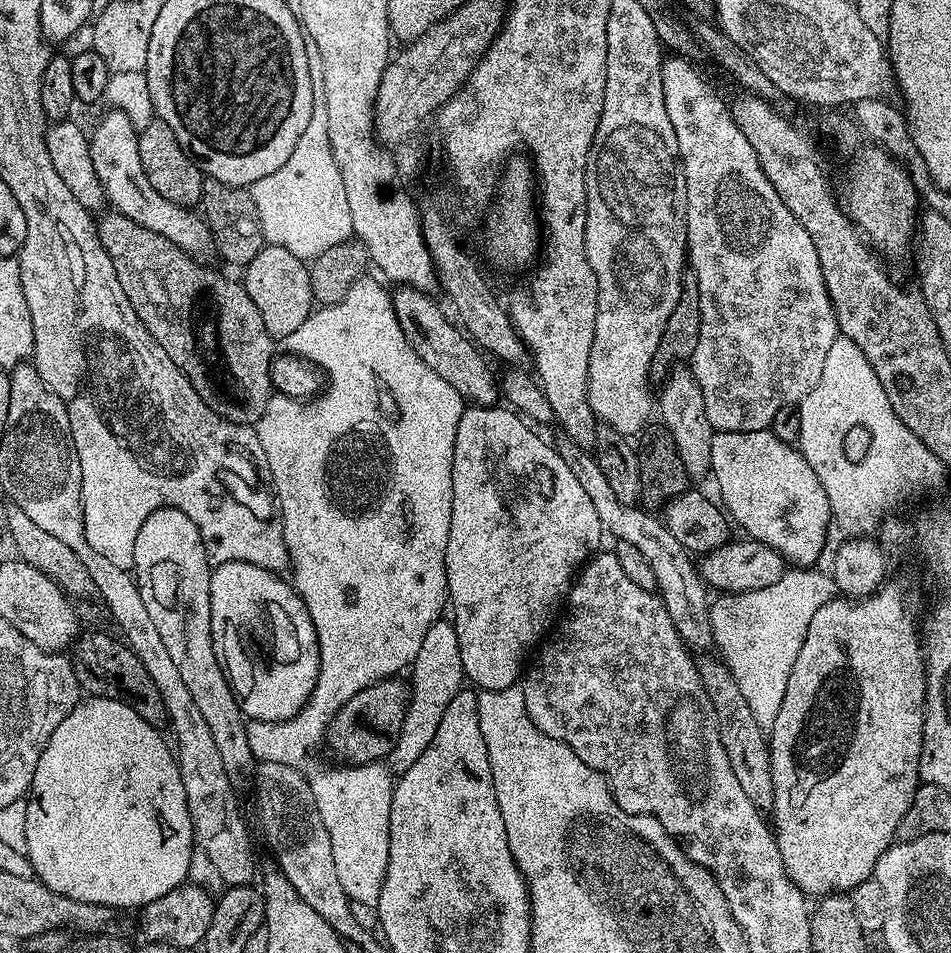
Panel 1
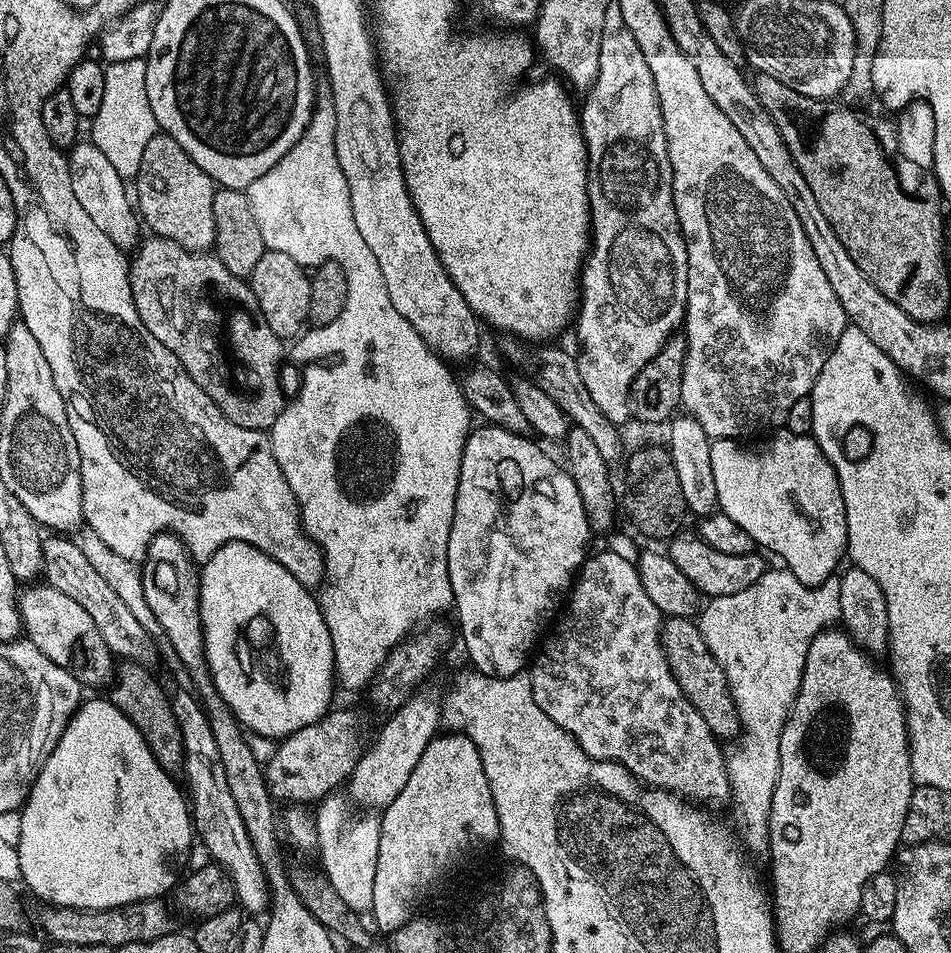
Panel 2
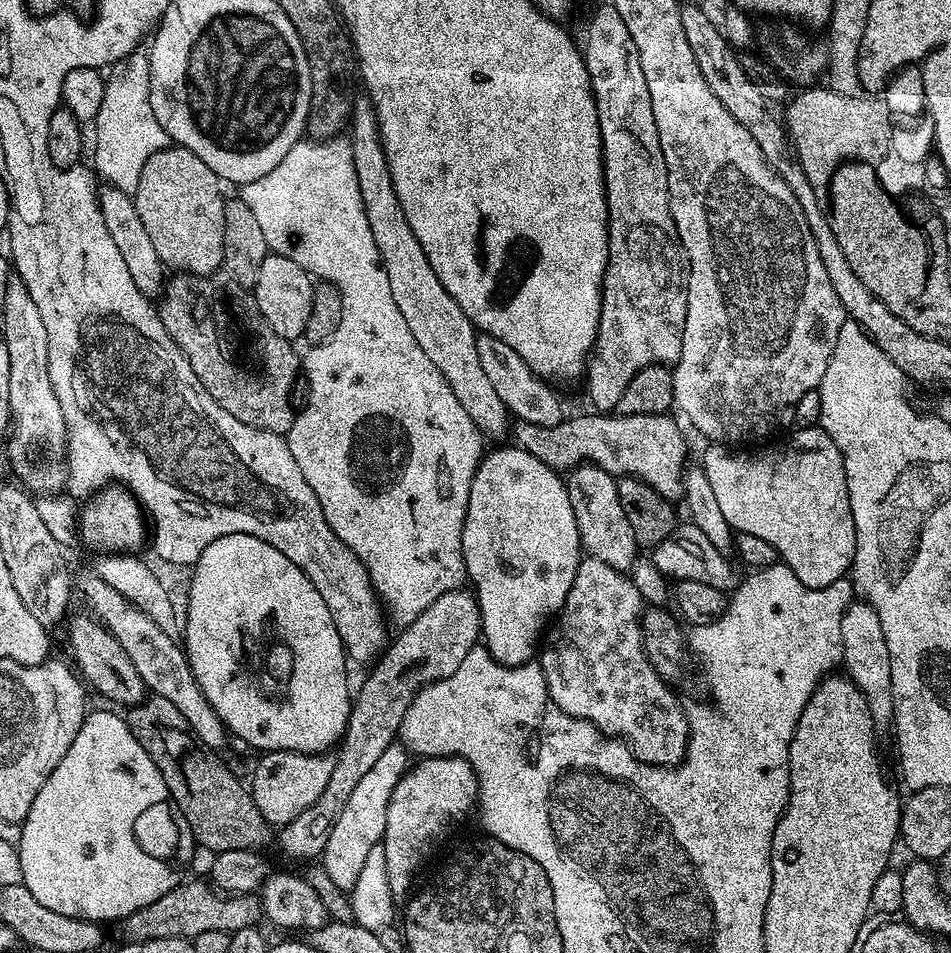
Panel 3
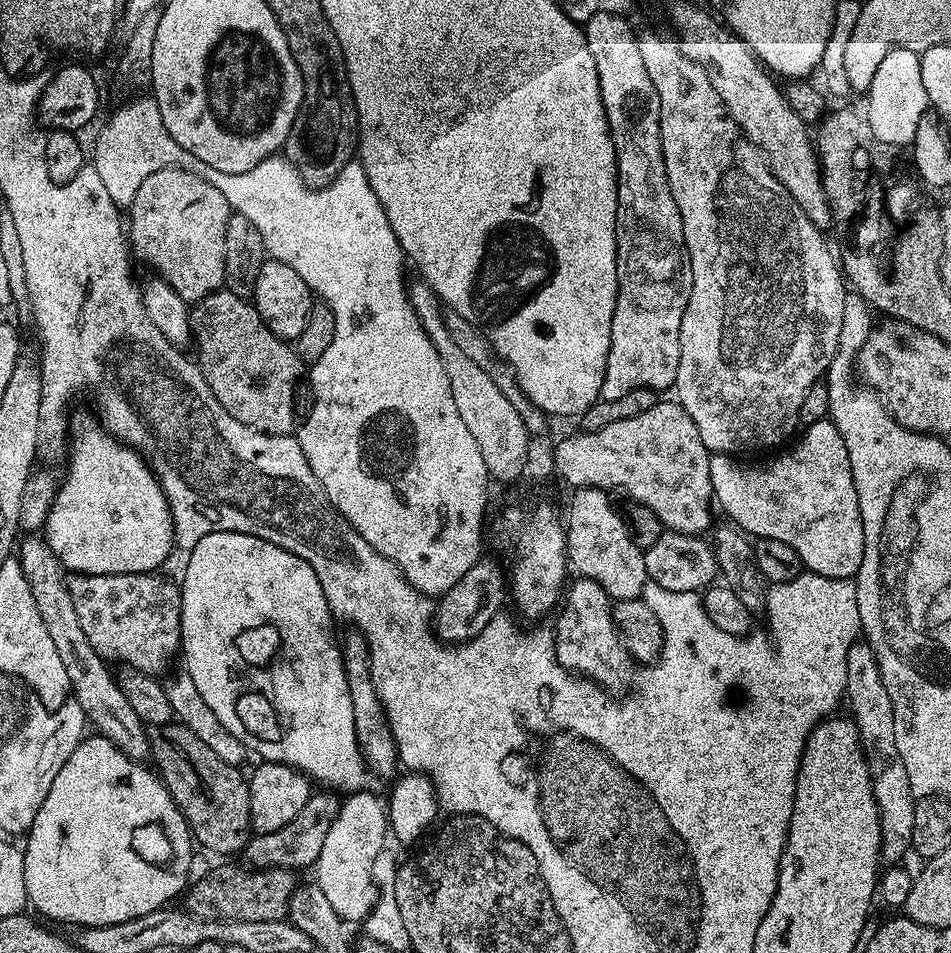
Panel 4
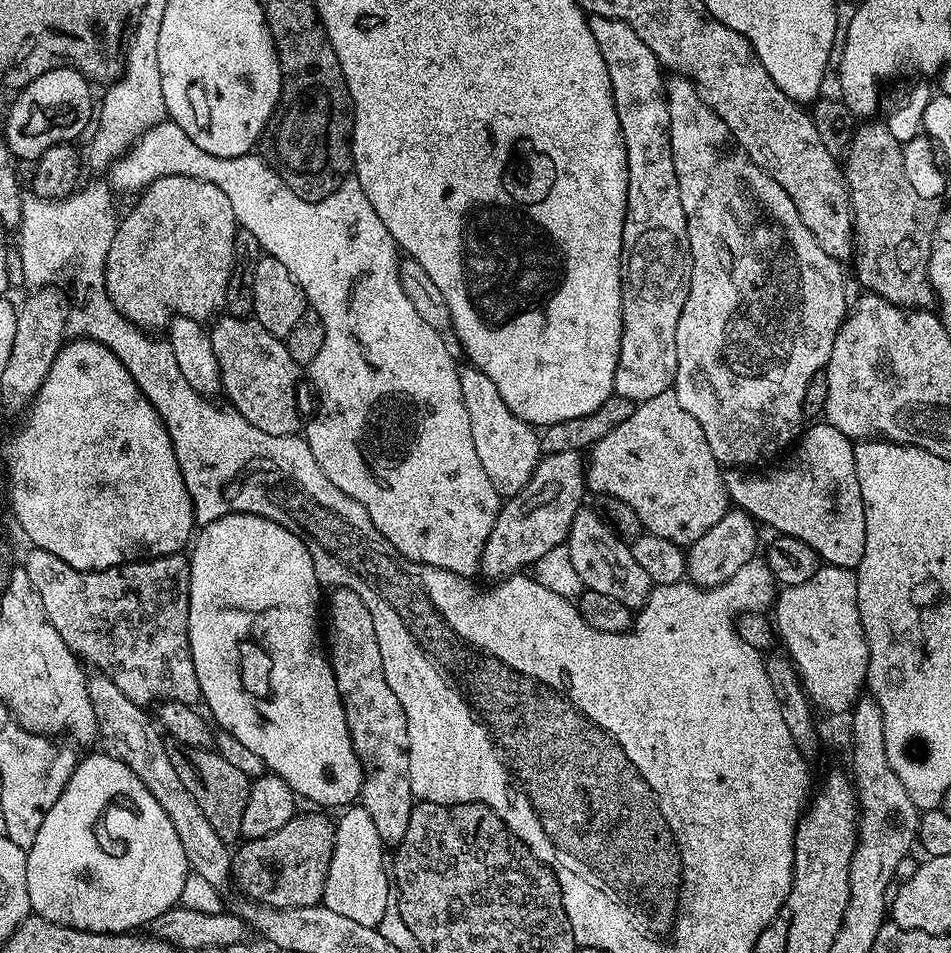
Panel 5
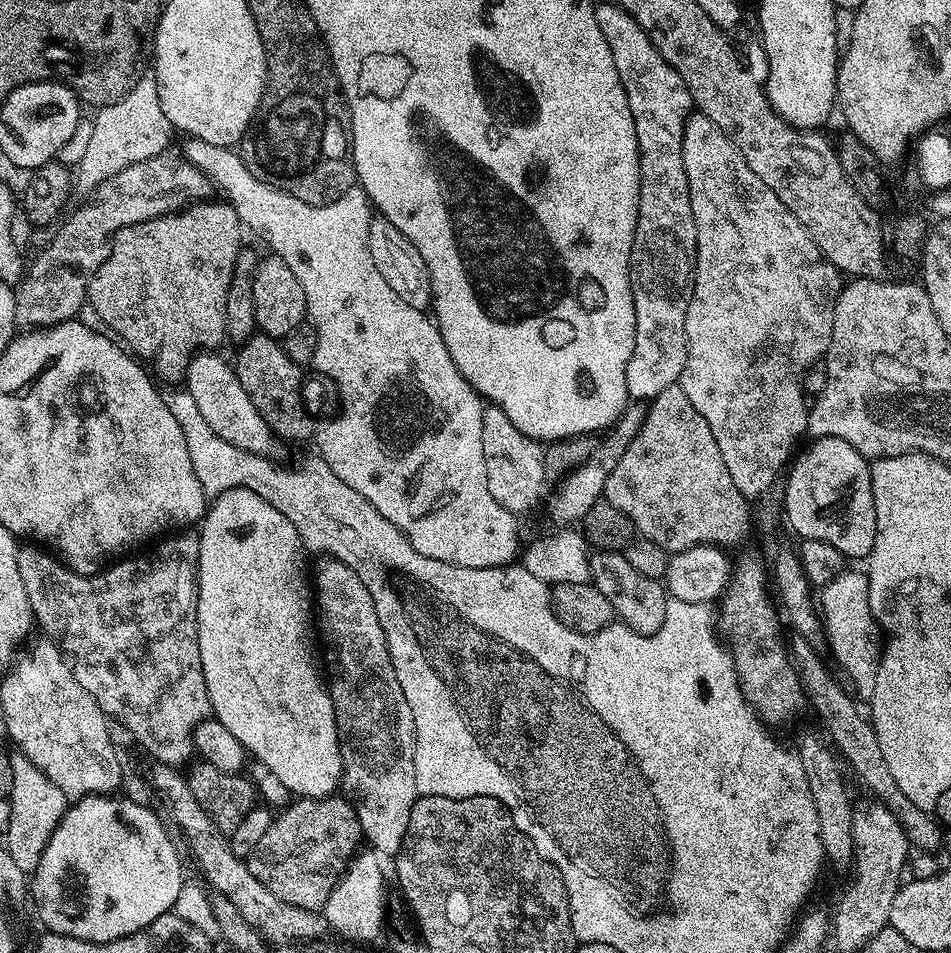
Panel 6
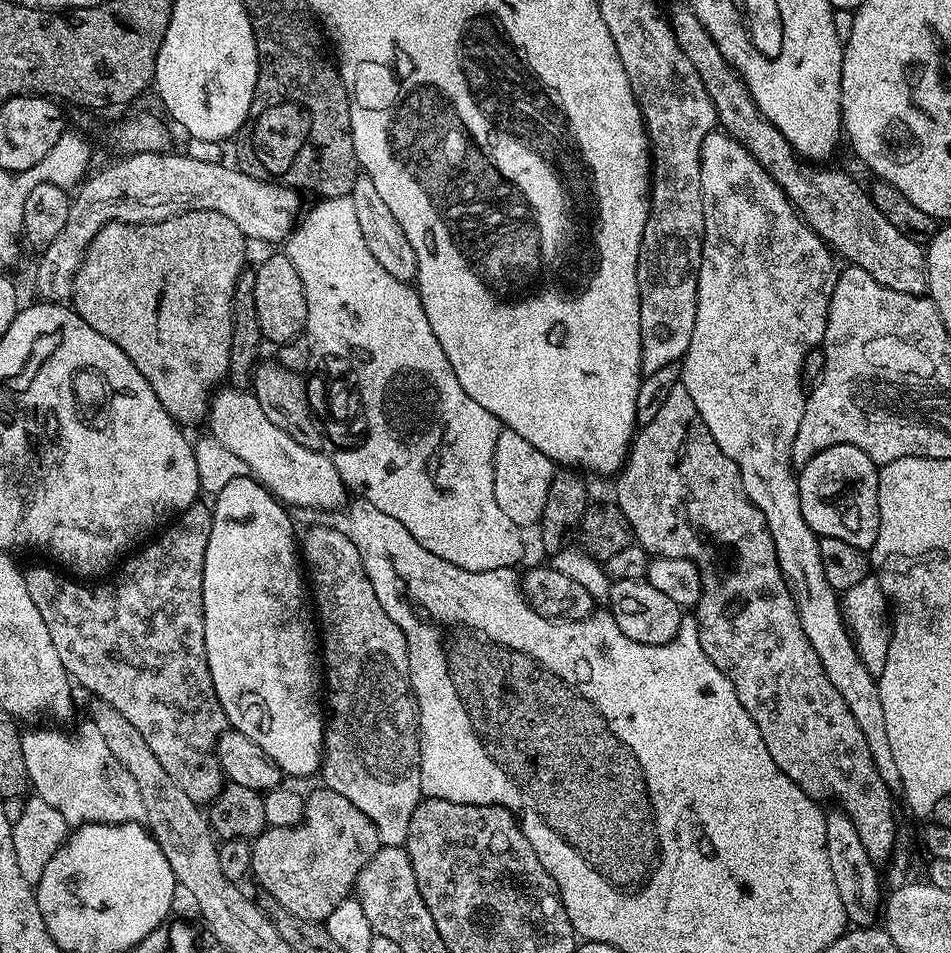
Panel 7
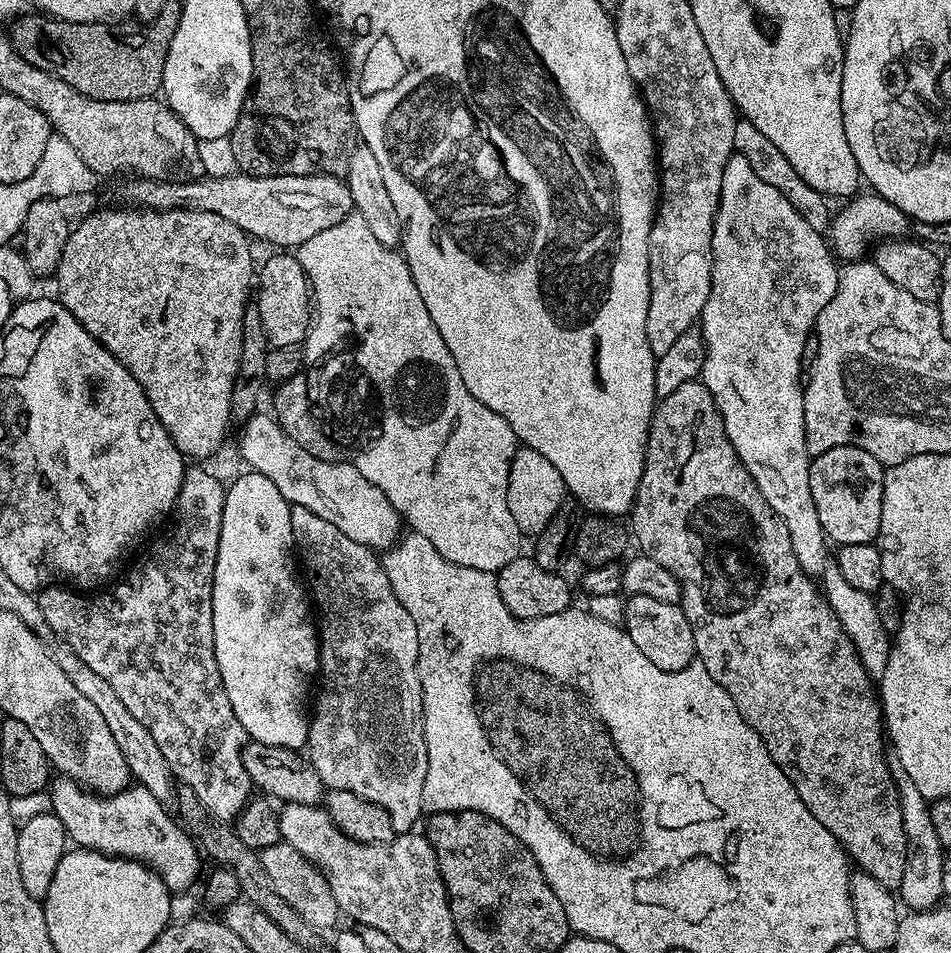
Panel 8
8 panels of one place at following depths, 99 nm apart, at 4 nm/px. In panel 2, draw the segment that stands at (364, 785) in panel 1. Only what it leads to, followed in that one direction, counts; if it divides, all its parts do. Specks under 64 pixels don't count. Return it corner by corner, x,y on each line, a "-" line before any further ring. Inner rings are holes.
333,794
319,801
314,817
319,842
318,855
324,862
322,871
339,896
354,911
369,911
374,902
375,870
378,866
378,838
380,837
380,816
364,814
352,820
348,813
349,801
343,795
-
344,800
345,801
344,801
-
348,803
348,804
347,804
-
320,808
320,809
319,809

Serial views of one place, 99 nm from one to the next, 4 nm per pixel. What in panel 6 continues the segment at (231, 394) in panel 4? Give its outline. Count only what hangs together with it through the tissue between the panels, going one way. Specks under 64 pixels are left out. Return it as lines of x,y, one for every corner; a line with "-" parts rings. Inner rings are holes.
263,334
251,336
245,344
239,345
237,352
240,353
237,354
236,360
234,359
234,367
238,382
242,382
242,390
250,394
250,402
254,402
258,414
262,414
262,418
281,441
307,442
310,438
311,423
309,405
304,404
304,396
300,393
301,365
295,364
284,353
283,343
279,339

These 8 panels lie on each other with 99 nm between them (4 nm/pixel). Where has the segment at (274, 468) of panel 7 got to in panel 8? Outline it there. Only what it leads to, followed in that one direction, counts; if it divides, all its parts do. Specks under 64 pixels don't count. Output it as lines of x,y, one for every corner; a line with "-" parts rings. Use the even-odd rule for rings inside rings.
253,414
243,421
241,428
244,429
240,432
240,456
251,471
266,474
266,478
282,490
282,498
286,498
289,504
297,504
318,514
318,518
326,518
330,526
338,526
346,538
354,538
354,542
362,546
387,550
400,539
402,521
398,510
390,506
390,500
378,490
378,486
362,478
355,463
314,458
314,454
302,450
294,438
287,436
271,415
260,415

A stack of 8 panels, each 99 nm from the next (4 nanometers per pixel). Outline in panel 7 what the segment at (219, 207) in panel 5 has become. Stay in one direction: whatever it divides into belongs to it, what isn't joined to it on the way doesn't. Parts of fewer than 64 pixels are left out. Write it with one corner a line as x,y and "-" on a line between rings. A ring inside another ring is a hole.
214,210
187,212
153,224
123,224
116,220
98,230
76,271
71,307
138,366
138,374
150,382
158,402
181,426
199,420
201,423
207,417
210,393
221,383
220,379
227,377
234,286
246,268
244,244
242,230

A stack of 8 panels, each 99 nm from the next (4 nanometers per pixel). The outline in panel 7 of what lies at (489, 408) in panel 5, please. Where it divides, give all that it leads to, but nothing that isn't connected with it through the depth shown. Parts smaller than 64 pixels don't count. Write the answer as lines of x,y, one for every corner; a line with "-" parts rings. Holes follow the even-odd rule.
504,428
498,434
496,453
494,454
494,498
498,498
498,506
505,512
506,518
514,522
521,530
539,525
542,510
546,510
546,502
550,494
552,477
558,471
542,450
534,450
526,438
514,434
514,430

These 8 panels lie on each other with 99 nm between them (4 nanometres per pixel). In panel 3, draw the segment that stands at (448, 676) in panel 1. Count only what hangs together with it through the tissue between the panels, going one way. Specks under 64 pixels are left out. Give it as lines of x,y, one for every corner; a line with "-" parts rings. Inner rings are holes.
399,742
391,744
378,757
378,762
370,766
370,771
360,779
358,786
354,786
354,791
350,793
338,822
334,822
334,830
330,830
330,838
326,842
326,850
322,857
323,868
335,886
350,890
354,882
358,882
358,874
362,874
362,866
366,864
366,854
370,854
370,850
384,839
390,794
409,767
408,749

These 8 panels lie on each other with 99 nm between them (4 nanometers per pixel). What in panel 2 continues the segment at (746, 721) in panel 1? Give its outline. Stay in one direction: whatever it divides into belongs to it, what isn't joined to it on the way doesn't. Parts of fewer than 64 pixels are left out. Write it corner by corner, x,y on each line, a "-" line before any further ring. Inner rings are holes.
670,616
663,621
660,630
660,641
664,647
666,660
678,686
690,698
694,710
706,718
706,726
721,742
732,742
740,735
740,719
734,698
730,694
730,686
726,682
726,674
722,666
718,666
718,658
706,646
706,638
701,625
687,616

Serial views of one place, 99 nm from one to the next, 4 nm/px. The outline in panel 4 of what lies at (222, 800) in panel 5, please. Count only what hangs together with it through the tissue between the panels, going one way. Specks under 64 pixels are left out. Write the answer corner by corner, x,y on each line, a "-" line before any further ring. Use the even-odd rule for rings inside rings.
169,722
158,724
148,728
148,751
151,763
161,780
164,781
166,790
172,795
174,801
180,808
184,820
188,824
193,841
212,852
217,852
220,858
228,858
231,852
243,853
244,847
248,845
253,835
252,823
250,822
250,794
248,793
248,780
240,773
241,769
230,762
222,762
210,746
197,738
193,732
184,724

